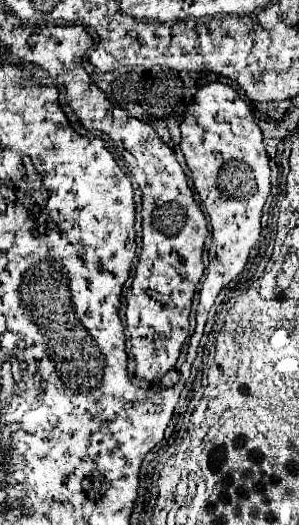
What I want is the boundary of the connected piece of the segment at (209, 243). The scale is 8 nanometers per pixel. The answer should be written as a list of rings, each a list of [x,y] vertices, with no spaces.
[[[211,82],[195,94],[193,110],[181,122],[181,152],[193,174],[191,176],[193,186],[207,212],[206,214],[200,202],[195,200],[207,220],[207,238],[203,242],[201,260],[197,260],[197,282],[195,282],[195,288],[197,288],[197,284],[201,284],[199,287],[199,318],[201,318],[201,310],[205,310],[205,305],[206,310],[210,309],[219,292],[245,268],[249,252],[259,240],[261,210],[265,206],[267,194],[271,188],[269,164],[267,164],[263,134],[251,114],[251,108],[245,104],[245,100],[239,98],[239,94],[231,86],[221,84],[221,82]]]

